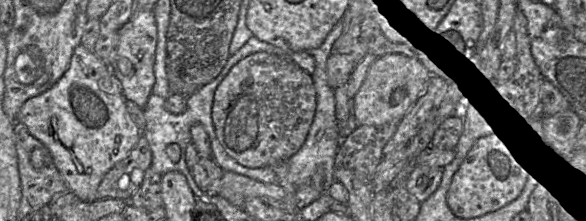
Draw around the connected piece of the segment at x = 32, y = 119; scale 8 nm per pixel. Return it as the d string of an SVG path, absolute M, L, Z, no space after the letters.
M81 44L74 49L63 76L44 93L28 99L20 108L16 122L25 125L29 133L48 149L69 191L82 202L96 200L97 189L105 174L127 158L142 135L127 111L121 83L116 75L94 51L87 50Z

